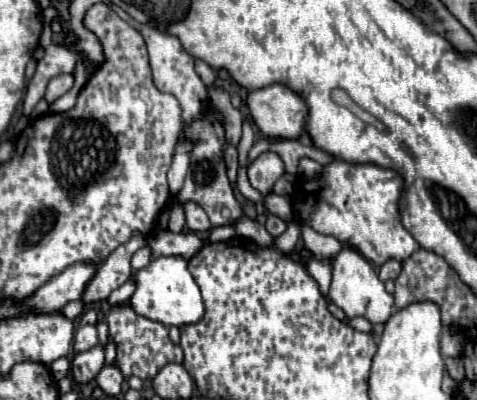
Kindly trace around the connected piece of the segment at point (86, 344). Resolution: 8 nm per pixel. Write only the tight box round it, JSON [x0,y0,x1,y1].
[74,325,98,351]

